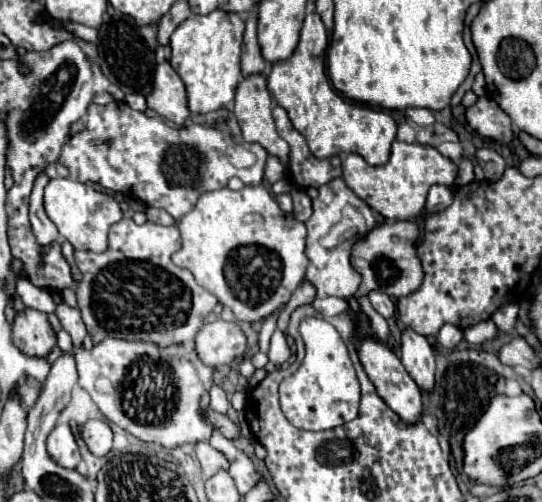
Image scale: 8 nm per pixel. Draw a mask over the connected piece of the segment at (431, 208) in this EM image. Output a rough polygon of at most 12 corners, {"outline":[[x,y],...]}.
{"outline":[[434,184],[428,192],[426,212],[434,214],[452,202],[452,188]]}

